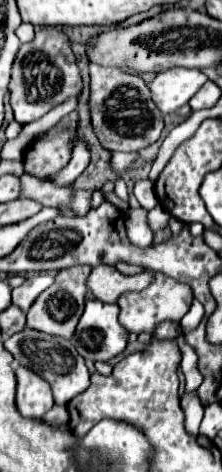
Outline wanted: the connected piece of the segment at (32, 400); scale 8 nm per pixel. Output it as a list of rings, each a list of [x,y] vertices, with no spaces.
[[[16,366],[16,380],[18,380],[18,392],[16,392],[16,408],[26,418],[42,418],[52,406],[52,390],[36,376],[36,372],[30,372],[28,368]]]

